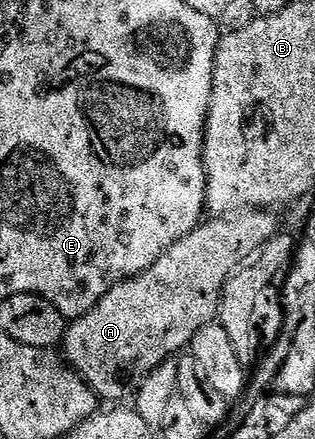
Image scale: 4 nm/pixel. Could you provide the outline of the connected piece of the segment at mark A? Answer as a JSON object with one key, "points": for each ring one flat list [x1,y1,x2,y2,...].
{"points":[[245,208,229,216,211,217,209,221,199,223,195,230,177,241,148,269,115,284,86,315,80,315,66,326,63,340,65,362,102,400,125,399,128,395,130,398,154,369,184,352,196,333,216,320,221,294,230,276,278,234,279,227,273,214,267,209]]}

